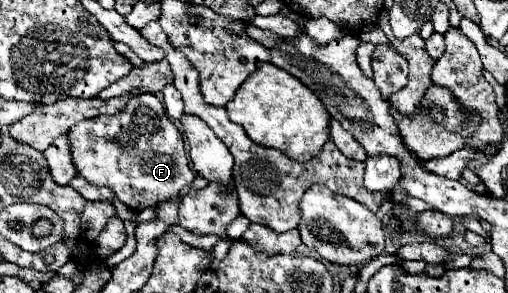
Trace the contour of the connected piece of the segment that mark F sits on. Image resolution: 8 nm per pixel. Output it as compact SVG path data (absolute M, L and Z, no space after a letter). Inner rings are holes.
M152 93L132 97L128 105L116 115L98 115L94 119L76 123L70 129L70 147L78 175L86 177L92 185L110 187L124 205L136 211L142 211L144 207L156 207L172 197L178 197L180 189L190 185L196 177L184 151L182 133L170 121L162 101Z

